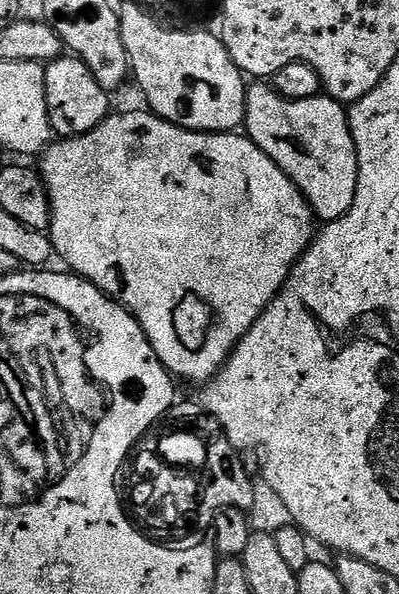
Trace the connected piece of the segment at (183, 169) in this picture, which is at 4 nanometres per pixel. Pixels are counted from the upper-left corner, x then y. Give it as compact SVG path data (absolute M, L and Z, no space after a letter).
M152 111L145 113L117 113L106 117L99 127L78 137L67 137L50 144L40 154L39 172L45 190L49 192L51 219L47 234L53 243L53 252L66 261L68 268L78 277L89 281L99 291L121 304L143 327L157 358L165 364L174 378L185 381L208 383L216 377L233 353L233 348L251 331L251 327L263 315L263 311L275 299L277 292L285 286L293 265L315 236L313 208L295 183L258 147L248 135L231 133L196 133L173 125Z

